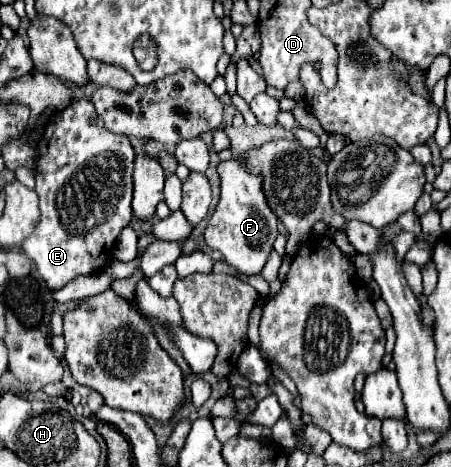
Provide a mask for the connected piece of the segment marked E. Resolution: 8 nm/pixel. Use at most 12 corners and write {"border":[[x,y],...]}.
{"border":[[90,101],[38,143],[24,253],[50,289],[132,221],[134,149]]}

